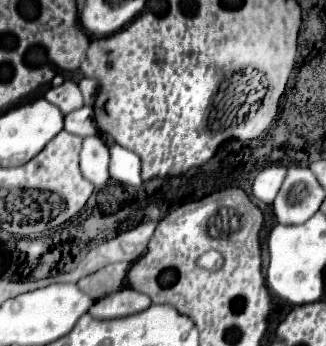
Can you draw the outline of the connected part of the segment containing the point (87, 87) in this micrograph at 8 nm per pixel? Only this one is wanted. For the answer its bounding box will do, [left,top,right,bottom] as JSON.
[80,79,98,105]

